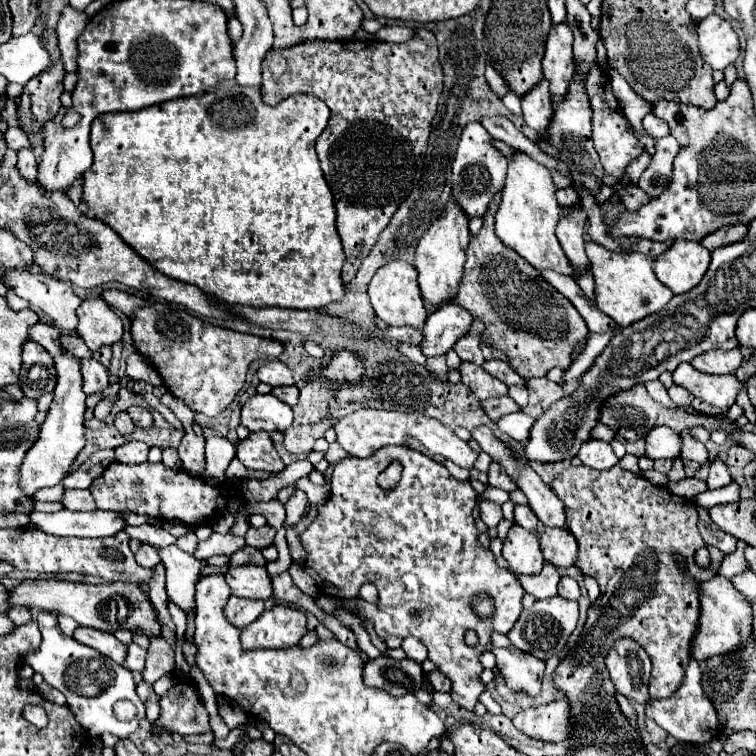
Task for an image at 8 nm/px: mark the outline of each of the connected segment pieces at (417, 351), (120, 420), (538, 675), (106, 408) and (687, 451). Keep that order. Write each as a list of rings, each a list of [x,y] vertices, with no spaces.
[[[400,343],[398,350],[401,354],[404,354],[411,362],[420,364],[427,368],[426,357],[422,354],[422,351],[419,346],[413,346],[407,343]]]
[[[118,412],[116,420],[114,420],[116,428],[120,434],[132,434],[136,430],[136,424],[132,422],[132,418],[128,416],[128,412]]]
[[[514,646],[492,648],[492,654],[496,656],[500,676],[512,692],[524,692],[528,696],[540,694],[546,666],[544,660],[538,660],[536,656],[530,656]]]
[[[118,395],[114,397],[103,398],[94,409],[94,416],[99,420],[104,421],[111,413],[115,403],[118,400]]]
[[[680,432],[680,434],[682,434],[682,458],[706,464],[708,462],[708,450],[706,450],[706,446],[702,442],[694,440],[690,436],[690,432]]]

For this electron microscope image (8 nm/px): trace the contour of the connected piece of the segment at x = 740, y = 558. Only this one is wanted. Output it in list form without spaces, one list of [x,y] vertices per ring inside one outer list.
[[[738,540],[737,549],[732,554],[728,554],[724,560],[722,560],[722,564],[720,564],[720,568],[718,568],[718,574],[720,576],[726,576],[726,578],[732,578],[732,576],[736,576],[736,574],[742,574],[746,568],[748,568],[748,562],[746,562],[746,558],[744,558],[744,549],[748,546],[748,544],[743,540]]]

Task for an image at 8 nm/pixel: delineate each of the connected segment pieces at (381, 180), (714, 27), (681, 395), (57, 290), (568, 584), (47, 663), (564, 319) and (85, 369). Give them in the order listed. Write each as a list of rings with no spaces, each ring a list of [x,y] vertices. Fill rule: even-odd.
[[[418,28],[416,36],[404,44],[382,40],[306,40],[282,50],[270,48],[264,56],[260,92],[268,106],[280,104],[290,94],[306,92],[324,100],[332,112],[330,128],[326,128],[316,140],[316,152],[324,178],[334,194],[336,226],[346,252],[346,262],[342,268],[344,284],[356,276],[362,260],[378,240],[378,234],[386,228],[398,210],[398,204],[406,200],[424,172],[432,118],[444,86],[442,78],[444,74],[438,60],[438,46],[434,34],[426,28]]]
[[[718,14],[704,18],[698,24],[698,46],[704,60],[714,70],[724,70],[726,66],[734,64],[740,54],[738,34],[732,30],[732,24]]]
[[[672,386],[672,388],[668,388],[668,394],[670,394],[670,398],[672,398],[672,402],[676,404],[676,406],[690,406],[690,402],[694,400],[694,396],[686,390],[686,388],[682,388],[682,386]]]
[[[10,272],[10,276],[2,282],[12,286],[20,298],[44,310],[56,326],[76,330],[76,308],[82,300],[74,294],[74,288],[68,282],[56,280],[42,272]]]
[[[562,576],[560,584],[558,584],[558,596],[566,598],[566,600],[578,600],[580,598],[580,586],[574,578],[570,576]]]
[[[40,612],[36,620],[42,632],[42,644],[38,646],[36,652],[26,654],[24,662],[34,672],[42,674],[46,684],[60,690],[66,696],[68,706],[74,712],[76,720],[82,724],[82,728],[86,728],[90,736],[110,732],[118,738],[128,738],[132,732],[136,732],[140,728],[140,720],[146,716],[146,708],[136,694],[134,674],[128,668],[118,668],[122,664],[110,660],[108,656],[102,656],[94,648],[88,648],[76,642],[74,638],[62,634],[58,626],[58,616],[54,616],[54,612]],[[116,700],[132,700],[138,708],[138,716],[132,722],[116,720],[114,710],[112,710]]]
[[[502,192],[494,196],[494,200],[488,206],[488,212],[484,214],[484,226],[476,236],[470,236],[470,244],[466,250],[466,264],[464,264],[464,278],[458,286],[458,294],[452,298],[452,302],[460,308],[466,308],[474,320],[484,322],[482,330],[482,342],[486,342],[492,348],[498,348],[508,356],[510,366],[524,378],[544,376],[554,366],[568,368],[572,364],[572,354],[580,342],[588,338],[588,328],[578,310],[572,306],[572,302],[562,296],[550,282],[546,282],[540,272],[530,266],[518,252],[504,246],[502,240],[494,232],[494,214],[500,206]]]
[[[82,358],[80,372],[82,372],[82,378],[84,378],[84,392],[86,394],[94,394],[94,392],[104,392],[106,390],[108,372],[98,360]]]

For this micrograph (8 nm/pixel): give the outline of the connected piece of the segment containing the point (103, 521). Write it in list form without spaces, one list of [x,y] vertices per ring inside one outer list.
[[[60,510],[54,514],[32,512],[30,524],[50,532],[54,536],[114,536],[116,532],[126,528],[124,514],[108,512],[108,510],[92,510],[92,512],[74,512],[74,510]]]

